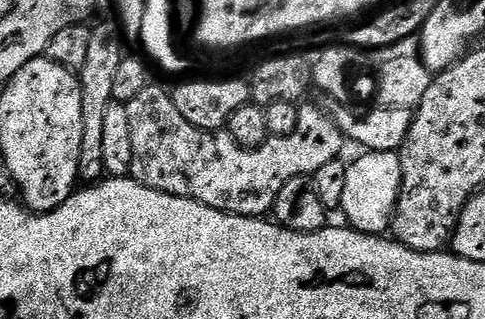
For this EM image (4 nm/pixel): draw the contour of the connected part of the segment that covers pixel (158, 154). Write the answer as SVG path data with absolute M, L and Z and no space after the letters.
M152 83L137 95L137 99L126 102L129 111L129 132L133 134L133 167L131 177L140 181L145 187L156 189L169 195L193 199L205 207L213 207L222 213L232 213L238 217L266 218L275 208L277 195L281 187L294 177L311 177L325 163L340 160L339 153L345 146L341 130L326 112L315 105L304 104L299 110L299 125L284 137L268 136L259 149L243 149L226 131L208 131L193 127L173 103L170 92L162 89L158 83Z

